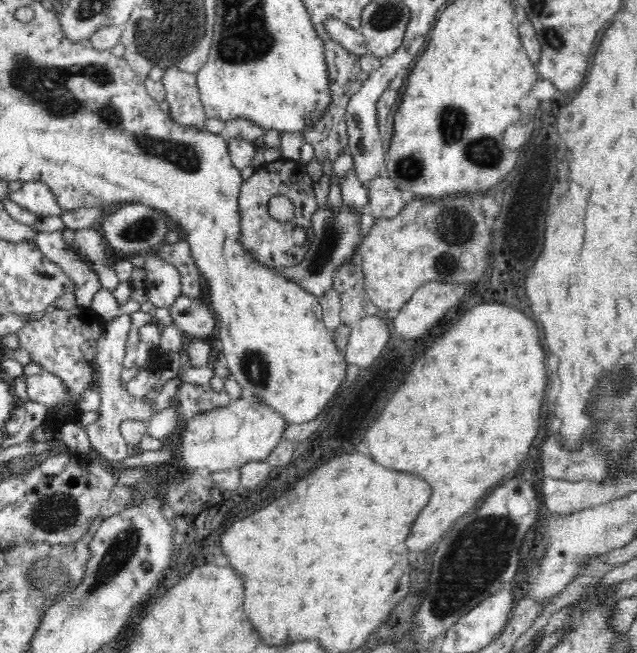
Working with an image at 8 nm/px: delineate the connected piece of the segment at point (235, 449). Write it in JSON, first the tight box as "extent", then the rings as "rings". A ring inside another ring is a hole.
{"extent":[173,395,288,472],"rings":[[[253,395],[249,398],[230,400],[220,407],[194,413],[186,417],[173,452],[182,462],[184,469],[192,471],[208,470],[208,472],[237,471],[250,461],[266,461],[270,452],[282,438],[288,423],[266,401]]]}

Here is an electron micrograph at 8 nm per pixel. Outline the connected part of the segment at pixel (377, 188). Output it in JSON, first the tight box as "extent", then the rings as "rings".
{"extent":[365,173,405,219],"rings":[[[384,173],[379,174],[365,185],[368,197],[366,208],[375,219],[394,218],[405,205],[402,191]]]}

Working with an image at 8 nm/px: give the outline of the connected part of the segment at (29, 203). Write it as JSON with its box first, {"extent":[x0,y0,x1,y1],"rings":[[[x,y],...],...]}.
{"extent":[9,182,62,216],"rings":[[[27,182],[14,192],[9,192],[10,201],[40,216],[59,216],[62,212],[55,196],[44,183]]]}

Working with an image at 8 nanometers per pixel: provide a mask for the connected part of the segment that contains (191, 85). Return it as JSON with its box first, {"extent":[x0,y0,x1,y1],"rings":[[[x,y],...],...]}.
{"extent":[161,67,208,131],"rings":[[[172,67],[164,71],[161,82],[165,89],[165,100],[170,107],[170,118],[183,128],[204,131],[208,118],[199,95],[196,74]]]}

